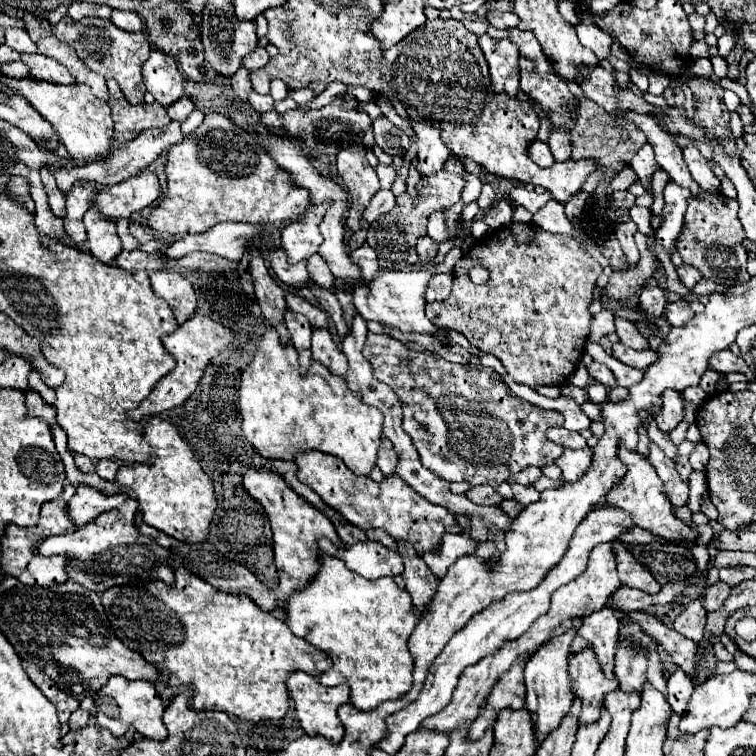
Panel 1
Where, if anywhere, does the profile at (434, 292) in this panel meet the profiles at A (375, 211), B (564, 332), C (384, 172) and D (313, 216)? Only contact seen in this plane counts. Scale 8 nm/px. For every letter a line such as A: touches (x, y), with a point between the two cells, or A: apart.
A: apart
B: touches (449, 295)
C: apart
D: apart

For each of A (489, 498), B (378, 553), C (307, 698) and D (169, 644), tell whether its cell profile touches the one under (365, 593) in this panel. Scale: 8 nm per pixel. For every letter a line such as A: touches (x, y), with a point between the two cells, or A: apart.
A: apart
B: touches (355, 571)
C: touches (335, 685)
D: touches (313, 646)

